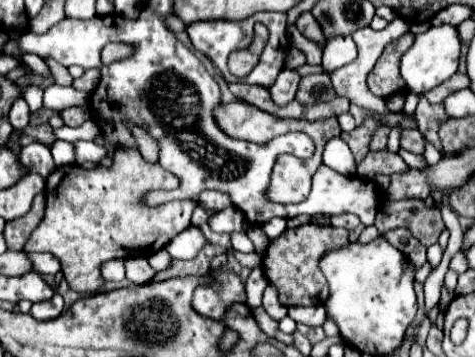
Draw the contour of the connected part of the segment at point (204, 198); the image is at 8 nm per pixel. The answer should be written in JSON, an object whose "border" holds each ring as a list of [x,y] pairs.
{"border":[[[205,191],[205,193],[199,195],[197,201],[199,201],[201,207],[205,207],[205,209],[215,209],[215,211],[232,205],[228,195],[225,195],[225,193],[217,193],[217,191]]]}

